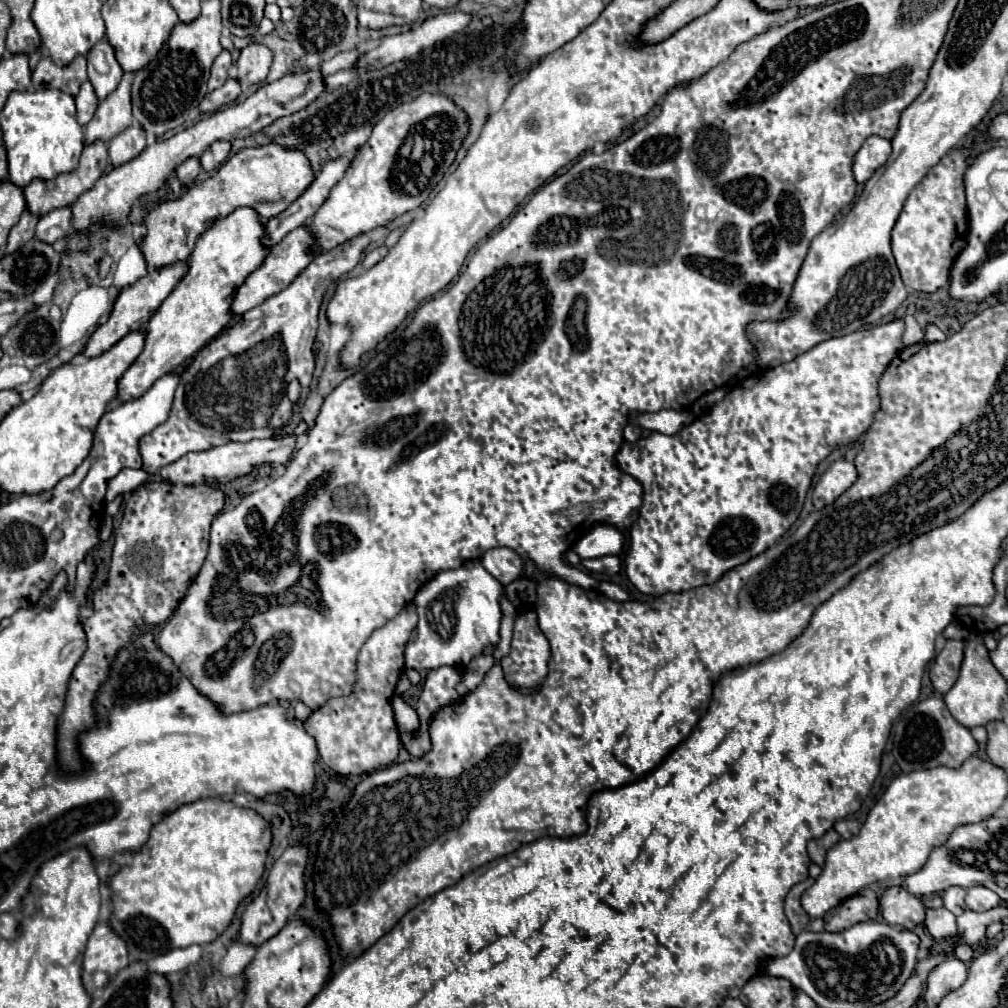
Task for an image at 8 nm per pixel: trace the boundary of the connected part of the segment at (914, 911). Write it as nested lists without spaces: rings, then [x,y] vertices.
[[[887,886],[879,902],[881,914],[889,924],[899,924],[901,928],[913,930],[925,920],[925,906],[903,886]]]

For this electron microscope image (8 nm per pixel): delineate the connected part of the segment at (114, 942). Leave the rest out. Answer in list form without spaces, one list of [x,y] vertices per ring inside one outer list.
[[[99,922],[89,936],[87,950],[83,956],[83,982],[91,992],[103,988],[119,968],[129,964],[127,944],[115,936],[109,922]]]

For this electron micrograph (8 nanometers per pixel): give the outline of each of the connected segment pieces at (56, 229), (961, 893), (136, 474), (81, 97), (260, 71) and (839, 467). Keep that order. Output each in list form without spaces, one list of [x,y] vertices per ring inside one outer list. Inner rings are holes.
[[[71,206],[53,210],[39,218],[39,224],[35,226],[35,238],[43,240],[45,244],[55,244],[57,240],[63,240],[71,230]]]
[[[951,886],[943,892],[943,904],[949,912],[953,912],[955,916],[959,916],[965,910],[965,888],[959,886]]]
[[[125,468],[123,472],[119,472],[119,476],[115,476],[109,484],[107,484],[107,494],[105,494],[105,502],[111,502],[115,496],[125,494],[125,492],[133,492],[135,488],[139,488],[145,480],[149,478],[149,474],[145,470],[131,470]]]
[[[85,82],[83,86],[81,86],[81,90],[79,90],[79,94],[75,96],[75,106],[77,106],[77,122],[81,124],[81,126],[85,126],[91,118],[93,118],[93,114],[95,114],[95,110],[97,110],[97,96],[95,96],[95,90],[93,90],[93,86],[89,84],[89,82]]]
[[[251,42],[247,48],[241,50],[237,60],[237,80],[243,84],[261,84],[267,78],[273,54],[267,46]]]
[[[837,460],[831,464],[831,468],[819,478],[815,490],[813,490],[813,504],[817,510],[821,510],[827,504],[833,504],[853,482],[857,480],[857,470],[853,462]]]

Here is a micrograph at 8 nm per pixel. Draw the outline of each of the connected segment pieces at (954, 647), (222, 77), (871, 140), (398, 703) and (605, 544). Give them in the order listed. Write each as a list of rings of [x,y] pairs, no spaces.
[[[947,640],[945,648],[937,654],[929,670],[929,678],[937,692],[947,694],[953,688],[955,680],[959,678],[959,668],[963,662],[963,648],[965,644],[961,640]]]
[[[223,50],[223,52],[217,56],[217,60],[213,62],[213,66],[211,66],[211,76],[209,76],[209,82],[207,82],[209,92],[213,92],[215,88],[219,88],[219,86],[225,84],[225,80],[227,80],[227,70],[229,70],[229,68],[231,68],[231,54],[229,54],[227,50]]]
[[[869,136],[861,146],[861,150],[855,154],[855,162],[853,162],[855,180],[861,184],[867,182],[873,176],[873,172],[887,162],[889,154],[891,154],[889,140],[881,136]]]
[[[395,695],[392,699],[391,706],[393,706],[393,712],[395,712],[395,720],[397,720],[397,726],[405,732],[417,732],[419,728],[419,716],[417,712],[405,704],[400,695]]]
[[[597,524],[591,532],[587,532],[573,550],[581,558],[599,558],[599,556],[619,556],[624,551],[625,536],[611,524]]]

